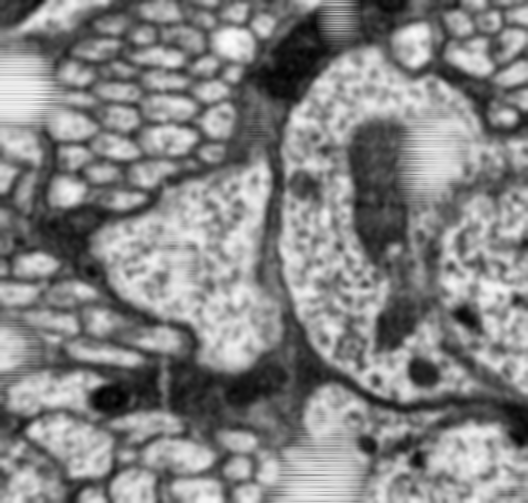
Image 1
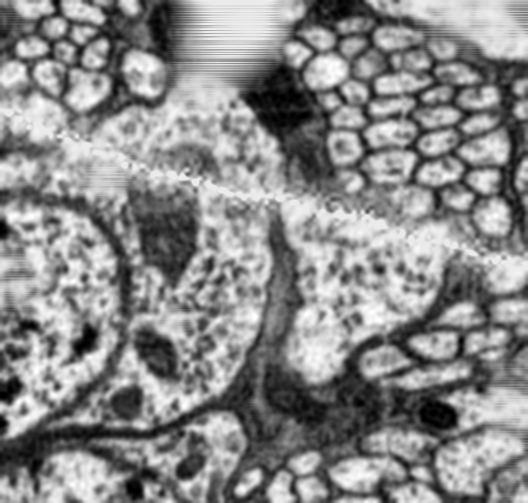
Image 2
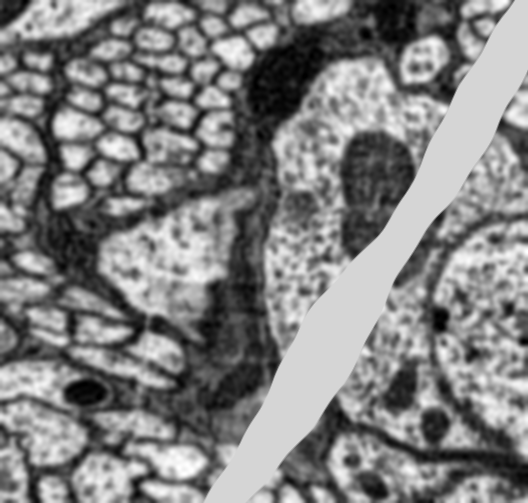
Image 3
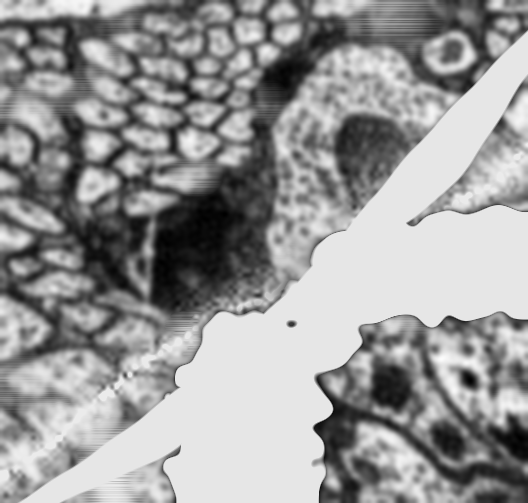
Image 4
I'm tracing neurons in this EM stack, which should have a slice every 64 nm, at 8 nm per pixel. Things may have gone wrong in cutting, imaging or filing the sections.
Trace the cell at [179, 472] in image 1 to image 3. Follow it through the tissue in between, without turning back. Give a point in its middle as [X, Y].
[172, 462]

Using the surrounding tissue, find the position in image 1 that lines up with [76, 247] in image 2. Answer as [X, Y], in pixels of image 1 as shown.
[471, 220]

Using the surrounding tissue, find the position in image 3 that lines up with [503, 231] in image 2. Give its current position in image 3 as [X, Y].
[46, 203]

